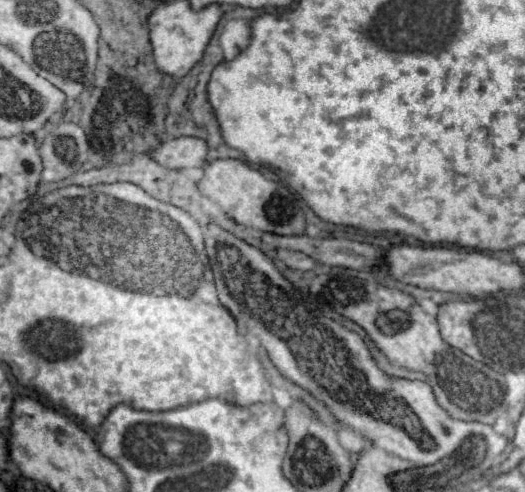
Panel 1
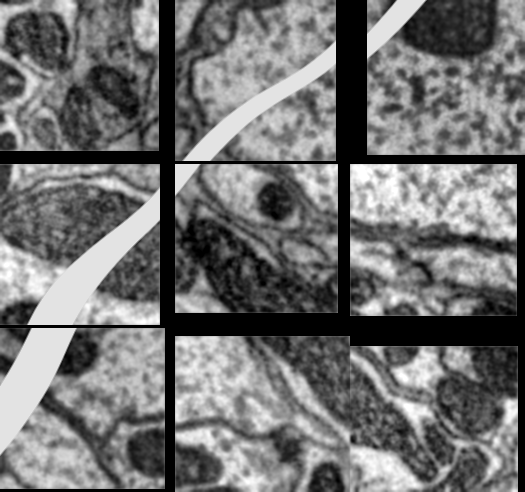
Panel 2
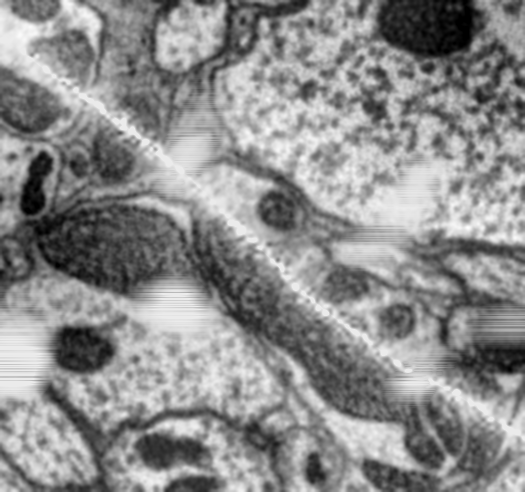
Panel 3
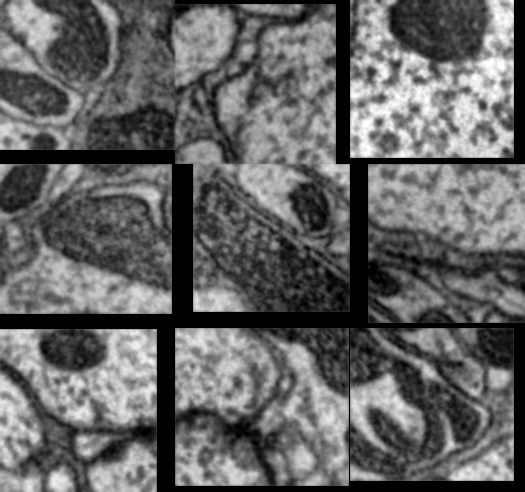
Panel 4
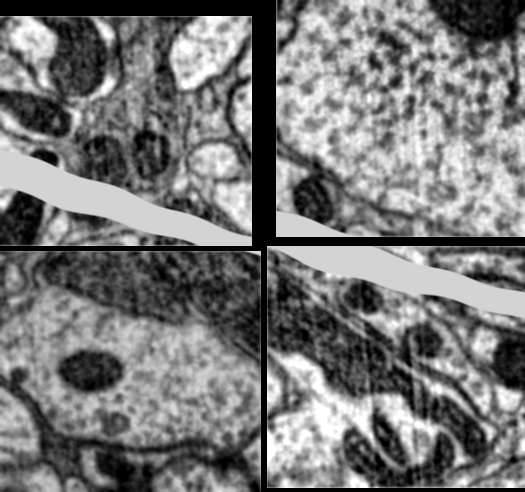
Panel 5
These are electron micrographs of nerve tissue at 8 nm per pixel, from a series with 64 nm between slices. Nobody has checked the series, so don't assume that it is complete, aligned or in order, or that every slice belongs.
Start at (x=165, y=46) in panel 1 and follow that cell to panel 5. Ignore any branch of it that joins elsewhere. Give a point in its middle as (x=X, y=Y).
(x=206, y=46)

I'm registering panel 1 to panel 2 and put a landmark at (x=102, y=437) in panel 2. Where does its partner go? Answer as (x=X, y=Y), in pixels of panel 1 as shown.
(x=98, y=428)

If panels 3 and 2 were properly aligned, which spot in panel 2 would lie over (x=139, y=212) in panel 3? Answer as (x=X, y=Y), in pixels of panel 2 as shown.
(x=108, y=196)

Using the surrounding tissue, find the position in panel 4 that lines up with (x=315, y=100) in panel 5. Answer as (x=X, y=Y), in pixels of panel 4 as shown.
(x=283, y=127)

